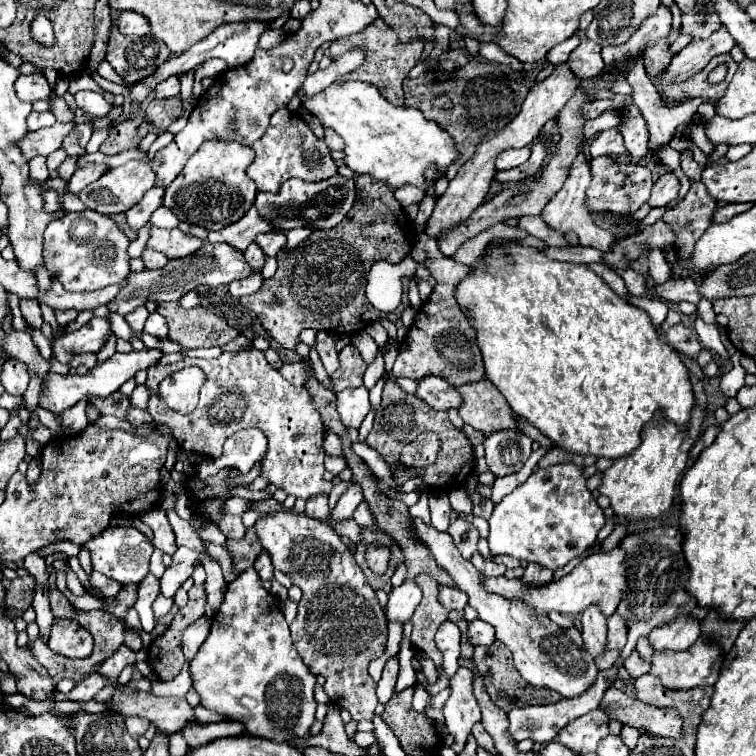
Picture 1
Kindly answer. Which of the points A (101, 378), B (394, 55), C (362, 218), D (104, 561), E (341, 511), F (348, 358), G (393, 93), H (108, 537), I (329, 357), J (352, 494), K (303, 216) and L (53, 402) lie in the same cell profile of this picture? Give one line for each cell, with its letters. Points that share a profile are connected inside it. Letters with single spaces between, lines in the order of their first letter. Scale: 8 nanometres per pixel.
A L
B G
C
D H
E J
F
I
K

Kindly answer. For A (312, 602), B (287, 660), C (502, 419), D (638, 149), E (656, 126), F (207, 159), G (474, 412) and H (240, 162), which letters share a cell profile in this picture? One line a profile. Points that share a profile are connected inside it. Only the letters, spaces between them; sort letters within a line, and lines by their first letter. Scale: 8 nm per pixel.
A
B
C G
D
E
F H

